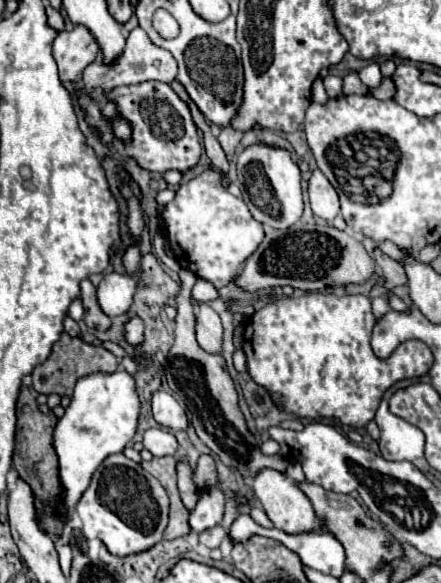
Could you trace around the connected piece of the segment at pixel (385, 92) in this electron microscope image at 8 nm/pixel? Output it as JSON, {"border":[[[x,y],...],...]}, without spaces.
{"border":[[[383,78],[377,88],[371,88],[369,90],[369,94],[373,94],[379,100],[389,100],[391,94],[395,94],[395,84],[391,82],[391,78]]]}

